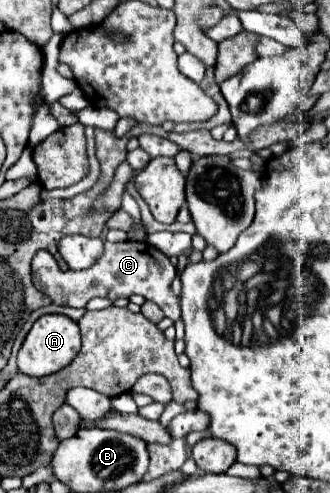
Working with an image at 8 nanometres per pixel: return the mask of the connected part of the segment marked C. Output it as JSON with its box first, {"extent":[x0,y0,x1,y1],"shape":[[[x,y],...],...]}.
{"extent":[32,241,180,321],"shape":[[[124,241],[124,243],[104,243],[104,253],[102,257],[86,271],[60,271],[54,257],[48,251],[38,251],[32,259],[32,283],[36,285],[38,291],[42,291],[46,297],[50,297],[52,303],[56,305],[68,305],[68,307],[86,307],[86,303],[92,297],[108,297],[108,299],[118,299],[118,297],[130,297],[134,295],[142,295],[148,301],[154,301],[166,317],[170,317],[172,321],[180,319],[180,297],[172,293],[172,281],[176,277],[176,267],[170,263],[170,259],[160,253],[156,247],[148,245],[148,243],[138,243],[138,241]]]}

